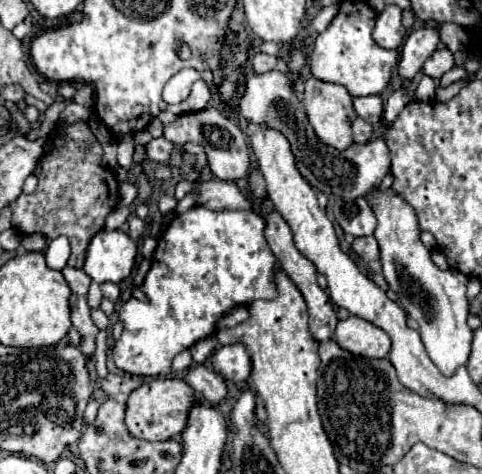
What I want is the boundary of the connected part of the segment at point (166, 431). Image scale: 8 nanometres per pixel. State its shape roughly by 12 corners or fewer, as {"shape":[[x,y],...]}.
{"shape":[[179,377],[143,383],[127,397],[129,435],[181,435],[195,391]]}

